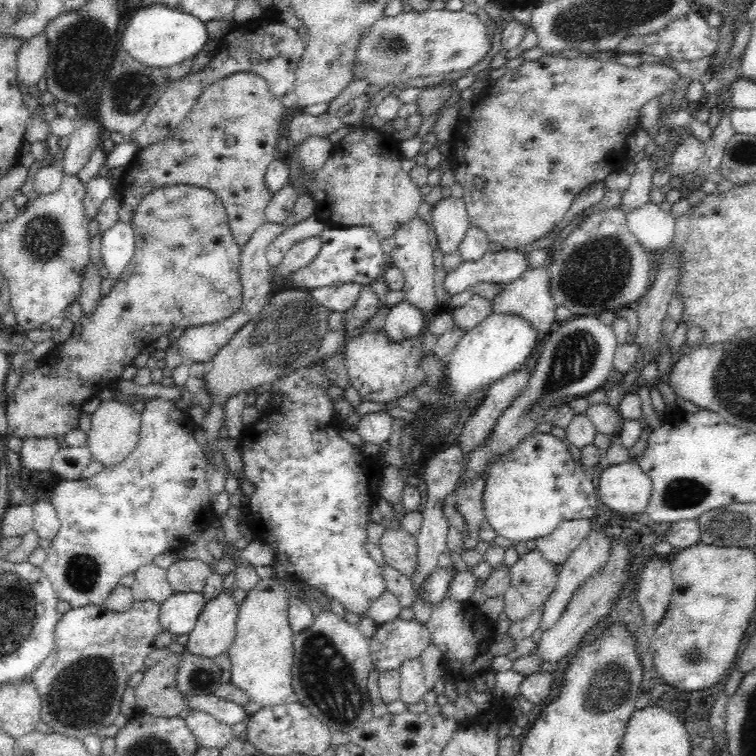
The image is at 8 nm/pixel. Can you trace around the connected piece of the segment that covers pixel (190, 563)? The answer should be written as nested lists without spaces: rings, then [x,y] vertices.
[[[178,559],[167,568],[166,579],[175,592],[202,593],[212,572],[212,566],[200,559]]]

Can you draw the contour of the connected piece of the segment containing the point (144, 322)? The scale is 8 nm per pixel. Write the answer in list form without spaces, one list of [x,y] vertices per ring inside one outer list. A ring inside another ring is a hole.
[[[174,184],[159,190],[154,190],[148,194],[140,204],[136,206],[136,210],[132,210],[130,224],[133,228],[135,238],[135,252],[128,266],[119,274],[117,281],[108,290],[108,294],[103,295],[100,302],[96,305],[93,313],[82,315],[78,321],[73,323],[73,331],[71,335],[60,344],[54,345],[52,351],[46,354],[37,365],[28,372],[22,374],[16,390],[12,395],[6,395],[6,413],[9,423],[7,429],[7,437],[18,437],[22,440],[30,438],[49,438],[66,435],[71,431],[79,429],[79,420],[83,413],[83,405],[86,400],[98,396],[97,392],[116,385],[122,376],[122,371],[126,366],[133,365],[134,358],[139,353],[155,343],[161,335],[168,335],[175,328],[186,329],[191,326],[206,325],[218,322],[223,318],[228,318],[238,310],[242,302],[242,283],[239,277],[239,262],[241,246],[236,244],[232,233],[230,232],[229,220],[227,219],[226,209],[220,198],[207,189],[192,186],[191,184]]]

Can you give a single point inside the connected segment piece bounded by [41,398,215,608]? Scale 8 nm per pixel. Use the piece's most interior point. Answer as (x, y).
(111, 524)

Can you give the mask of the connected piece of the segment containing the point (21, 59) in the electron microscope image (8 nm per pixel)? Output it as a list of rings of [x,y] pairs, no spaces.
[[[45,33],[26,39],[18,52],[18,80],[29,87],[45,78],[49,60],[49,43]]]

